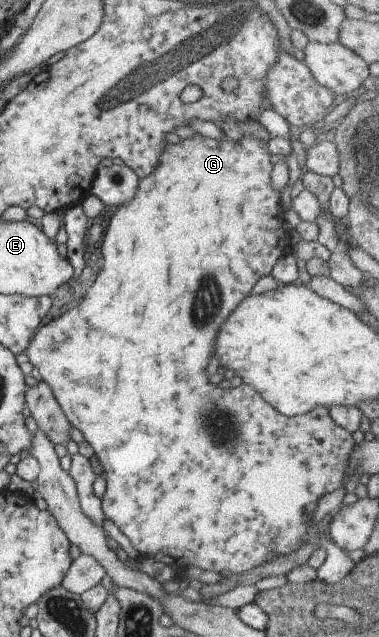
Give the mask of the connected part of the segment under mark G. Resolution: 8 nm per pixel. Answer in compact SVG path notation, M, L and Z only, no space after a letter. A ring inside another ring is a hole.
M194 135L192 139L180 139L178 143L174 145L166 145L166 149L162 151L160 159L158 159L158 165L154 167L154 171L142 179L138 179L138 187L136 187L136 193L134 193L134 199L122 207L114 210L112 217L106 218L104 225L104 237L102 239L102 244L100 245L100 255L102 256L102 267L98 274L94 275L92 281L87 285L86 295L81 299L81 301L72 309L68 309L65 313L56 317L50 323L42 325L40 329L34 332L32 339L30 339L28 345L25 347L24 352L28 357L28 361L31 363L32 367L38 369L42 381L45 381L53 393L54 399L58 404L58 407L62 410L62 413L66 416L71 427L78 429L82 433L83 440L90 445L93 449L94 455L98 457L98 461L102 466L104 477L105 477L105 490L102 494L100 500L101 510L103 515L118 529L120 533L128 539L130 545L138 551L139 559L144 559L146 557L152 558L156 561L161 561L164 564L169 562L182 563L186 567L198 567L202 571L214 571L214 573L240 573L240 571L246 571L246 569L251 569L254 565L258 563L263 563L266 561L271 561L276 557L280 557L286 554L291 549L295 548L299 541L304 535L307 537L306 528L314 524L311 523L311 517L313 516L314 507L318 500L321 499L323 493L329 492L336 486L341 485L341 479L347 474L346 458L348 452L353 446L353 440L350 432L347 432L343 427L340 427L328 413L328 409L324 406L314 406L312 410L308 410L303 414L298 414L296 417L284 417L280 413L276 413L272 407L268 407L254 390L246 385L238 385L238 387L232 387L232 389L216 389L214 385L208 385L206 381L206 373L204 373L204 365L206 365L206 359L212 351L212 343L214 343L214 335L217 335L218 327L224 325L226 317L230 315L232 309L236 309L236 305L240 305L242 301L249 296L249 293L258 279L263 276L270 274L273 265L276 264L278 257L284 256L289 253L289 243L288 234L284 233L282 229L282 218L284 210L281 208L280 203L280 192L276 189L272 189L270 186L270 171L272 165L270 165L271 156L268 155L267 141L262 141L262 139L256 139L256 136L246 135L238 141L228 141L228 139L222 139L222 141L215 141L214 139L208 139L202 137L202 135Z

